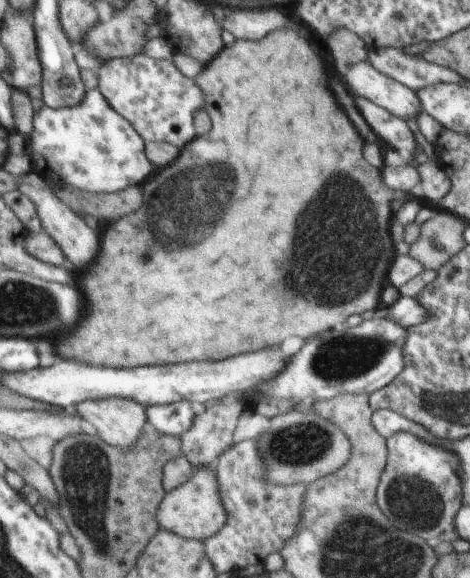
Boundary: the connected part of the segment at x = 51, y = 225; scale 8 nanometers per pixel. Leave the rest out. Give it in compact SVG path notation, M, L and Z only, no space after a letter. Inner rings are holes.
M35 169L33 173L21 175L22 186L19 190L23 190L28 196L31 196L38 205L45 231L57 240L57 243L64 249L67 257L75 263L75 267L79 269L87 269L95 255L99 253L99 237L93 231L93 227L87 225L85 218L82 218L69 204L66 204L57 194L53 193L53 189L43 180L43 172Z

